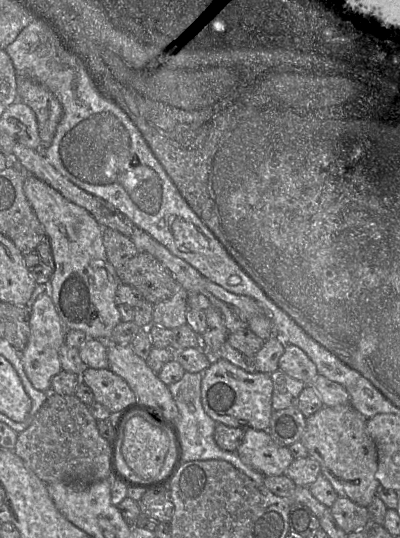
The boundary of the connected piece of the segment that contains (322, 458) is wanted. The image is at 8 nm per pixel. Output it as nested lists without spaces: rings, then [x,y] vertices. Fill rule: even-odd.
[[[351,404],[323,406],[306,418],[301,438],[308,456],[319,462],[321,474],[331,483],[338,496],[348,498],[362,507],[368,507],[380,489],[377,480],[377,448],[367,432],[367,420]]]

